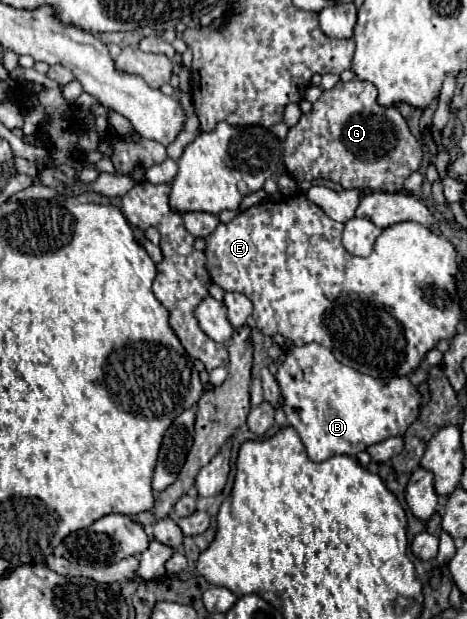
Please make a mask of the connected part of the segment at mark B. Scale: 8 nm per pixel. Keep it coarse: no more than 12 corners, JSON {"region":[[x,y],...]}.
{"region":[[318,343],[274,377],[312,461],[400,437],[420,395]]}

